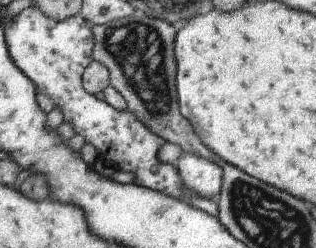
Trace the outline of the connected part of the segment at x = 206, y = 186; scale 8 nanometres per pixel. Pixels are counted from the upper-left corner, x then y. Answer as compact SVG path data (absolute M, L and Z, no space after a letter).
M186 153L182 154L177 164L190 191L218 203L225 184L222 166L208 158Z

